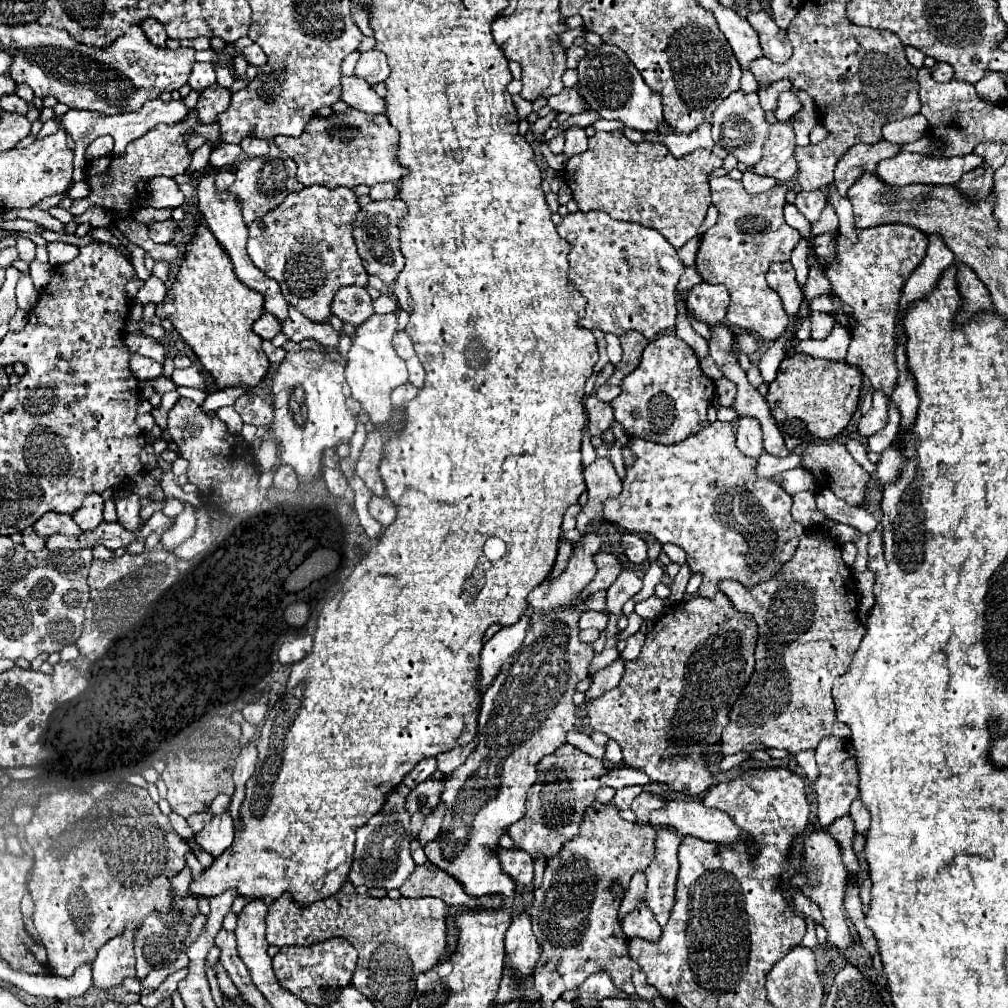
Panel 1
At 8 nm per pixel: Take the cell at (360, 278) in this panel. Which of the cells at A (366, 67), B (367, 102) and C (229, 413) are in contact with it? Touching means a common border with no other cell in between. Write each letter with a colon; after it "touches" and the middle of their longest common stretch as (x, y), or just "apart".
A: apart
B: apart
C: apart

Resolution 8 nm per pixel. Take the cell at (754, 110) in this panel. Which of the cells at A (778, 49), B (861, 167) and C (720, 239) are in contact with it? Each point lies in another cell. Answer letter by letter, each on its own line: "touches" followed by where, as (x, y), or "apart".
A: apart
B: apart
C: apart

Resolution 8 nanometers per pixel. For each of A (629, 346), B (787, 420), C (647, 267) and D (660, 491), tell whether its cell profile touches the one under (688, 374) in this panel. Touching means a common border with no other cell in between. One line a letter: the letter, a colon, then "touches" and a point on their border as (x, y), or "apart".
A: touches (637, 365)
B: apart
C: touches (662, 334)
D: touches (668, 443)

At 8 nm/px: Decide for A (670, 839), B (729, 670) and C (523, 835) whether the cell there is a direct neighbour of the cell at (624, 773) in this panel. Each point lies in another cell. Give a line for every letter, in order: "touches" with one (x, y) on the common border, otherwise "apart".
A: apart
B: touches (640, 770)
C: touches (604, 776)

